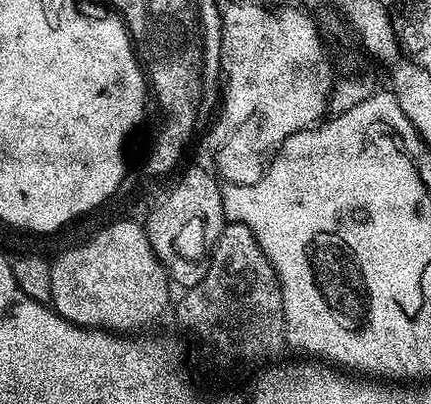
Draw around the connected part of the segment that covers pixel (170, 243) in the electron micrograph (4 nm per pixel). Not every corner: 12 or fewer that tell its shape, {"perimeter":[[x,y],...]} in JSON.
{"perimeter":[[196,164],[147,236],[171,283],[204,280],[228,222],[219,179]]}

